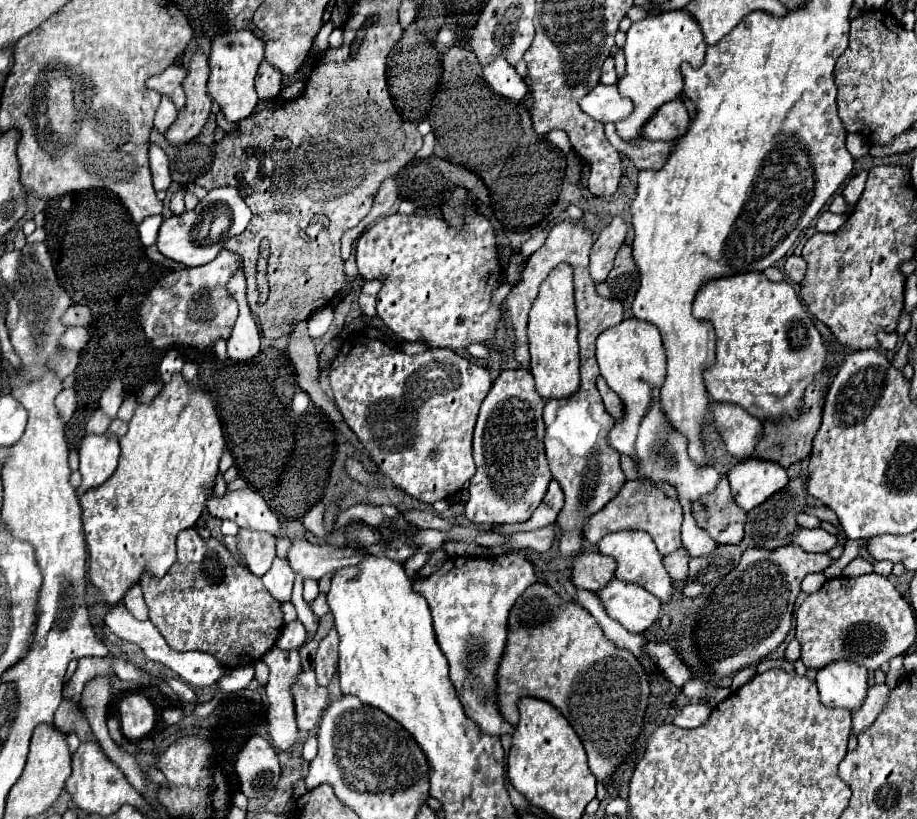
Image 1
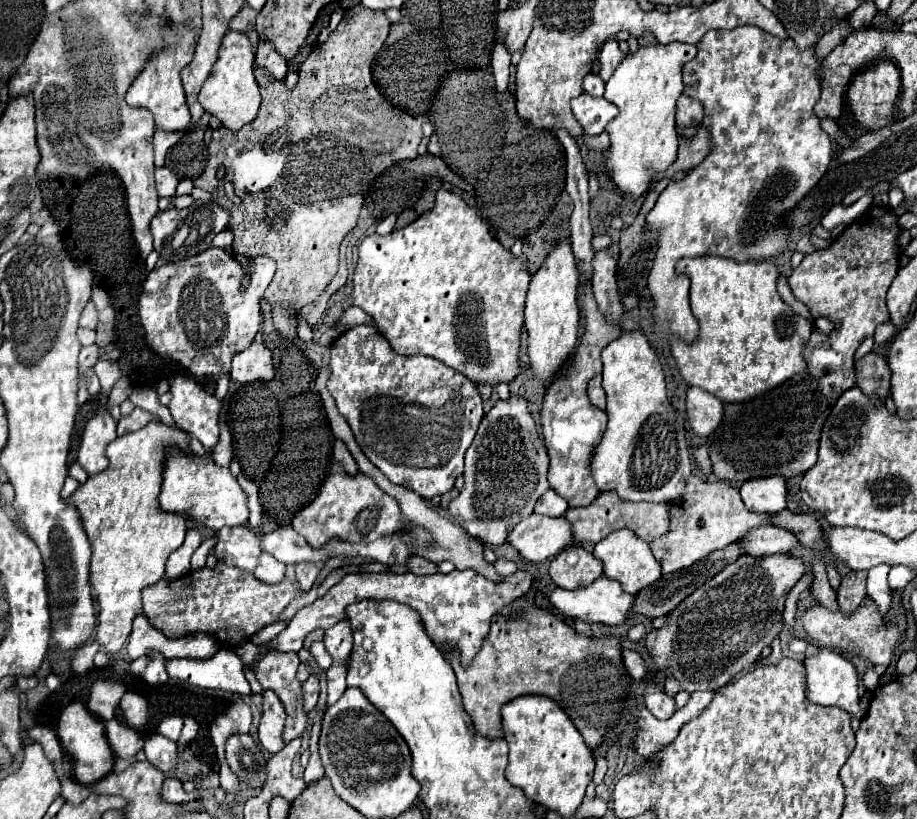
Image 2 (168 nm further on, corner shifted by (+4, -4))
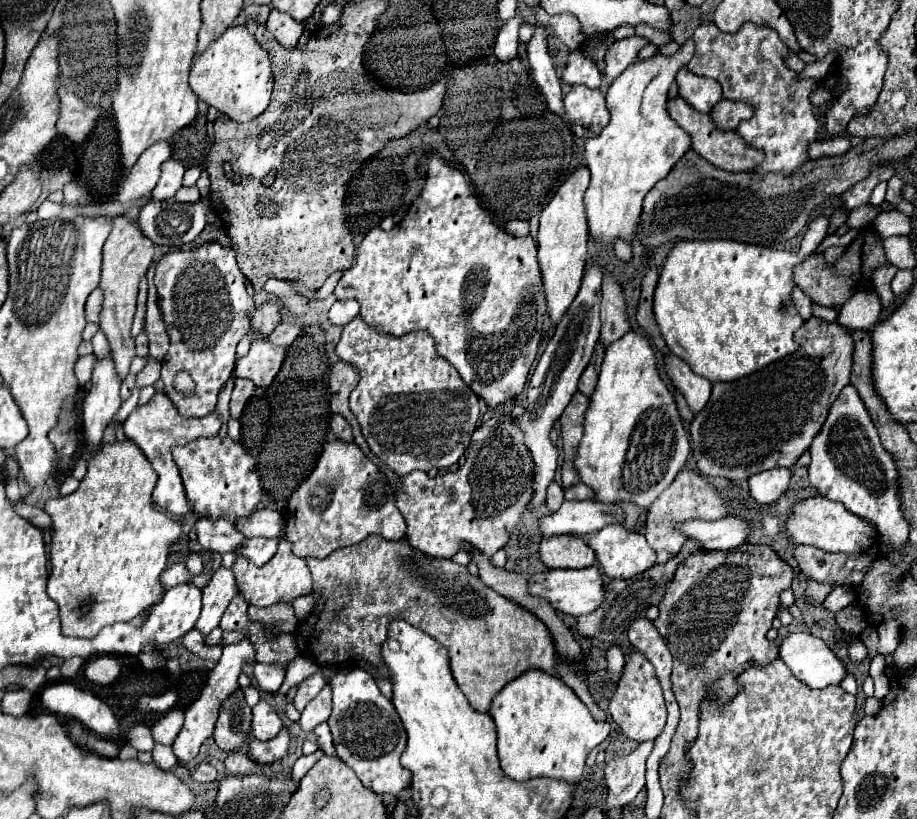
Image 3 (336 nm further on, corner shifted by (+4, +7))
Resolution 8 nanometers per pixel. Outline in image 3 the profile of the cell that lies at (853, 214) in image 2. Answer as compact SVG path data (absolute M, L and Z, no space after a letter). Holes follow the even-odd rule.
M818 216L798 254L734 240L678 242L664 262L654 292L654 316L670 352L712 384L734 382L796 352L792 336L804 320L790 296L792 268L816 250L826 230L828 218Z

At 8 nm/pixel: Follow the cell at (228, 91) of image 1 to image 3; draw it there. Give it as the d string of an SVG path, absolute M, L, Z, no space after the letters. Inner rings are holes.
M230 26L192 62L190 88L200 100L228 118L236 122L248 122L260 116L270 102L272 70L268 54L246 30L246 26Z

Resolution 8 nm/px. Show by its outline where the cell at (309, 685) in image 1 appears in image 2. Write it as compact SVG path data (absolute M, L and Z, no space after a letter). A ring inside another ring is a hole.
M268 653L264 655L254 669L256 679L264 689L272 689L284 709L286 709L286 725L284 725L284 743L300 737L308 725L308 717L302 709L302 685L296 679L296 669L300 659L296 653Z

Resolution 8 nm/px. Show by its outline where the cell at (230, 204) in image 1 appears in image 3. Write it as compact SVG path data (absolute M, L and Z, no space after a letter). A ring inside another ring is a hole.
M150 200L142 210L140 210L140 228L142 232L158 246L164 248L178 248L188 242L192 242L206 226L206 218L210 214L210 204L204 200L184 204L184 202L160 202L160 200Z

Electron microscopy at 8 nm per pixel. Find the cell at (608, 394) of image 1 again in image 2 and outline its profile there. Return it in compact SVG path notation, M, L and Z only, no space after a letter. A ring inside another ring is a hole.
M596 375L596 377L592 377L588 381L588 399L598 409L604 409L606 407L606 393L602 389L602 375Z

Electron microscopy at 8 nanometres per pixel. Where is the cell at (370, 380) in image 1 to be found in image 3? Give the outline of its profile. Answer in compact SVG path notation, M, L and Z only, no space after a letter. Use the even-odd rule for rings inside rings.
M356 316L354 320L350 320L348 324L342 326L342 336L340 336L340 342L336 346L336 354L340 360L344 360L346 364L352 364L358 372L360 372L360 382L358 386L350 392L350 410L352 414L356 416L360 428L362 428L362 436L366 438L370 450L390 468L394 470L398 476L406 476L414 470L424 470L428 472L430 468L450 468L452 464L458 462L458 458L464 454L464 450L468 448L470 444L470 438L472 438L472 432L476 428L476 420L480 416L480 410L478 410L478 396L466 386L466 382L460 378L458 370L452 368L452 364L448 364L436 350L434 350L434 342L432 338L426 334L426 332L416 332L416 334L408 334L408 336L392 336L392 334L378 334L378 330L372 330L372 326L368 326L360 316Z

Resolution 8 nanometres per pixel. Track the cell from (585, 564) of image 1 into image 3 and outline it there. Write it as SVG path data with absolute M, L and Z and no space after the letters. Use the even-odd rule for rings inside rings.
M554 536L540 542L542 562L556 568L588 568L596 562L594 550L578 536Z

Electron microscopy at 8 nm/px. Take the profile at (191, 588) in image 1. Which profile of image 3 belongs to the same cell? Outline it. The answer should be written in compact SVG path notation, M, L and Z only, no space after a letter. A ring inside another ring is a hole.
M284 538L278 544L276 556L270 562L266 562L264 566L254 566L248 558L238 556L232 566L232 572L236 578L238 592L244 594L244 600L248 604L258 606L258 608L272 606L276 602L292 602L294 598L312 592L312 578L310 578L310 570L306 566L306 560L294 556L290 550L290 542Z

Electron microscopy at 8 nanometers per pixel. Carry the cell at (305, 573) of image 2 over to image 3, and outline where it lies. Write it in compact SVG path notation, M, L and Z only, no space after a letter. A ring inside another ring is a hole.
M340 440L328 442L316 462L314 472L298 486L290 496L286 508L286 538L292 544L292 554L302 558L326 558L332 550L358 544L368 536L382 536L386 540L397 541L406 534L406 522L400 510L396 508L394 488L388 484L386 476L362 454L356 444L344 444Z

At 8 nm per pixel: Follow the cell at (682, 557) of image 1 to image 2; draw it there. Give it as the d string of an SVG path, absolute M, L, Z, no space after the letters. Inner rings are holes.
M698 475L688 477L684 495L668 503L668 513L670 513L668 533L650 543L650 549L654 557L660 561L664 575L686 569L688 565L696 563L708 553L724 549L726 545L738 541L748 529L770 523L772 517L748 511L740 499L740 493L728 481L706 481Z

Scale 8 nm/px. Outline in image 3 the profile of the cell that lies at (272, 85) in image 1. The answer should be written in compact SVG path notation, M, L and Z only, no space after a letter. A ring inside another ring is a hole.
M272 10L270 16L268 16L268 22L266 22L266 28L268 32L284 46L284 48L294 48L298 38L302 36L302 22L296 22L292 20L288 14L282 14L278 10Z

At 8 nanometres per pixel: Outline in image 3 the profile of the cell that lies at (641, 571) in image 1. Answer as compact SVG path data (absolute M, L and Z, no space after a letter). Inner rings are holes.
M606 526L600 532L596 532L588 546L596 552L598 564L602 568L602 572L610 578L632 578L636 574L646 572L652 564L656 564L656 552L648 546L644 534L632 534L628 532L624 526Z

